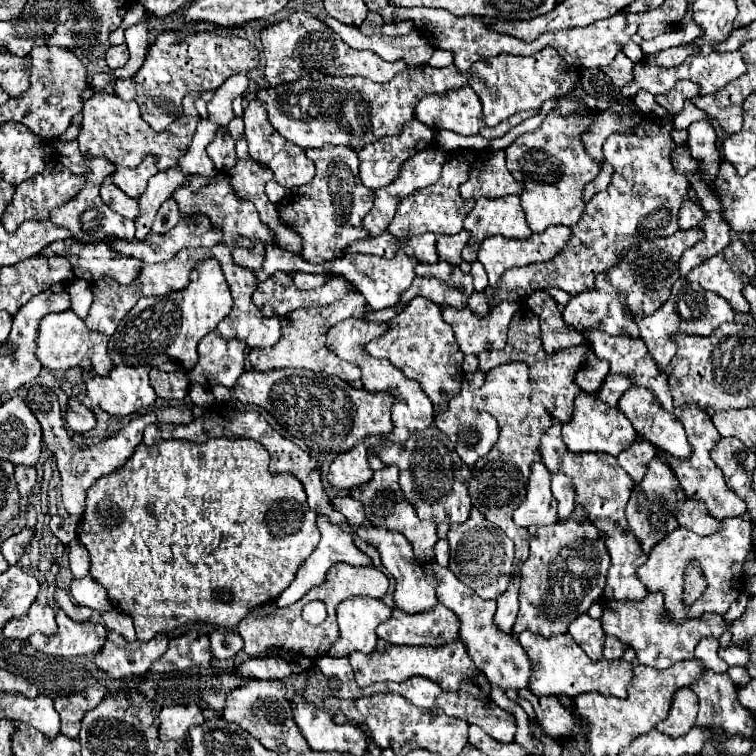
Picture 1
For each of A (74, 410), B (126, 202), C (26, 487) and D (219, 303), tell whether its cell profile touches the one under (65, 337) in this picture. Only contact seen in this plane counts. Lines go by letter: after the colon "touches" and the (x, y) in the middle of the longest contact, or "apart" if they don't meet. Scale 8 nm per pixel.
A: apart
B: apart
C: apart
D: touches (109, 353)

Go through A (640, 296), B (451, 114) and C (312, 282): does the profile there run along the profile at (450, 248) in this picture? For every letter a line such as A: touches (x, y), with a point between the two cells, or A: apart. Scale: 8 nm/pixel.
A: apart
B: apart
C: apart

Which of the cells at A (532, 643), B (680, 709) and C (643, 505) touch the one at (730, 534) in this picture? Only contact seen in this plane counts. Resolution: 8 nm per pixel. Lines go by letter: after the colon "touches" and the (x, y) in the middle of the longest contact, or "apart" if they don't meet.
A: apart
B: apart
C: touches (662, 538)

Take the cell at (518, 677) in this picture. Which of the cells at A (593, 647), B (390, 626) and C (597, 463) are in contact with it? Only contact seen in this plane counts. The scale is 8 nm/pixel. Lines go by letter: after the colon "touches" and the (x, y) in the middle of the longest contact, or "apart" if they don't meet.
A: apart
B: touches (455, 614)
C: apart

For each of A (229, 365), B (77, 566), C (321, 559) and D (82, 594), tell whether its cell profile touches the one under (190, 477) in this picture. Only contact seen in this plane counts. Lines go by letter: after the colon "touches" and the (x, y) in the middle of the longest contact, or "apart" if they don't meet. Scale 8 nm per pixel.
A: apart
B: touches (87, 552)
C: touches (306, 558)
D: touches (104, 587)

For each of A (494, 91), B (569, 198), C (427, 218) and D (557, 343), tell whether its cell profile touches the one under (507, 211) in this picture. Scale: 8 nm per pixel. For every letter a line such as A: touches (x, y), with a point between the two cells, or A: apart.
A: apart
B: touches (524, 215)
C: touches (467, 214)
D: apart

